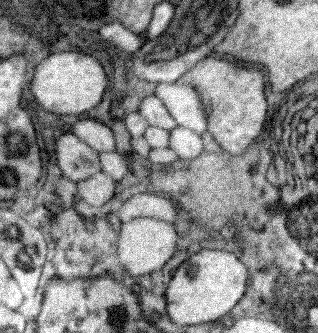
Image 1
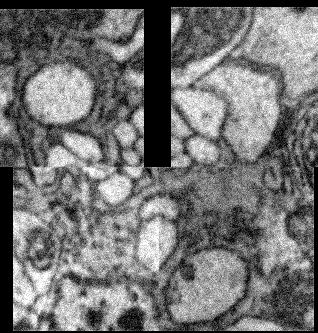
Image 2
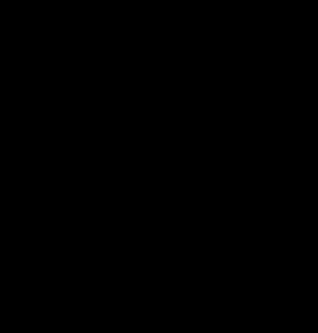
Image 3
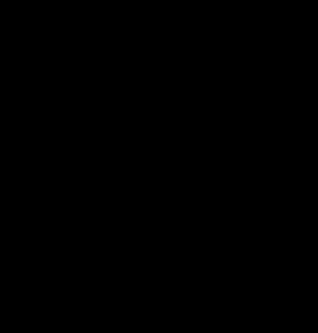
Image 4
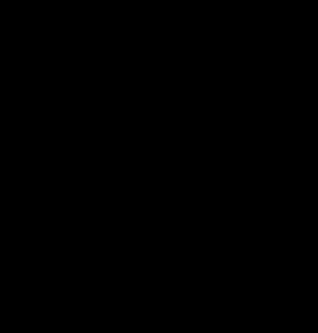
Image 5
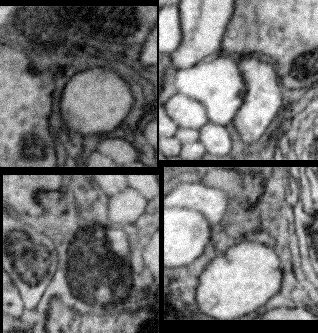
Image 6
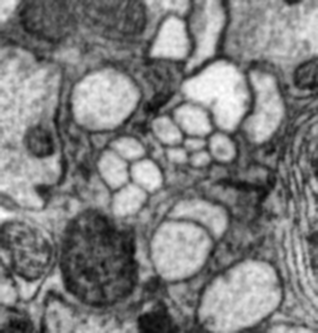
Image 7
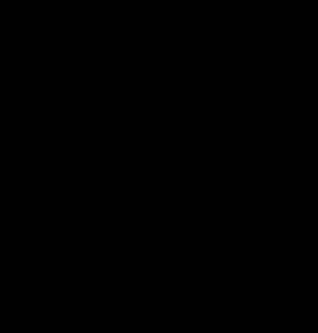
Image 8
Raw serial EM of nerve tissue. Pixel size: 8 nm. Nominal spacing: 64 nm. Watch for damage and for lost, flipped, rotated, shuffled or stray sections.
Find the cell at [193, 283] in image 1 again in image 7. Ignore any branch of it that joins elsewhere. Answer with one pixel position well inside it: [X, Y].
[235, 301]

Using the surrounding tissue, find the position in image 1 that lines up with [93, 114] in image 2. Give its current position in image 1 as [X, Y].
[108, 106]

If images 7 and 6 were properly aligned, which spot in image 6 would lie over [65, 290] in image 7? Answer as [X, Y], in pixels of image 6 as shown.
[68, 298]

